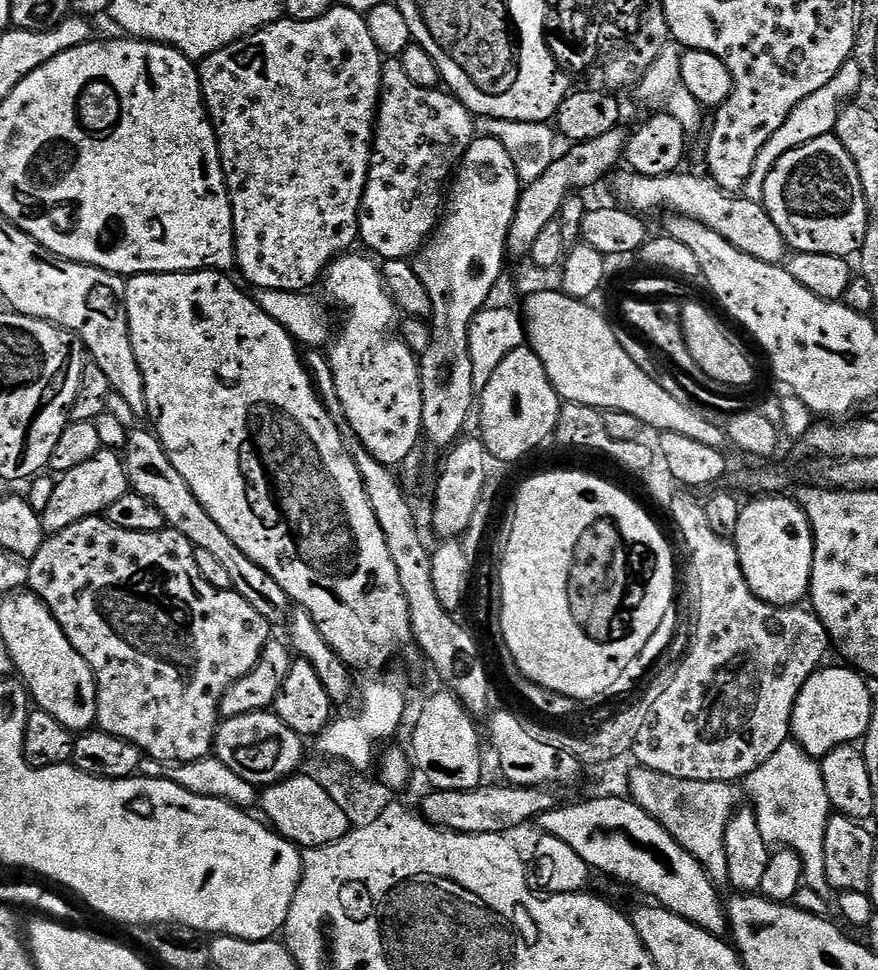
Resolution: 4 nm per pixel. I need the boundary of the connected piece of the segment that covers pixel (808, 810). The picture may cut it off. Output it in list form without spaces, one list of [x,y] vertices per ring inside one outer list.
[[[789,742],[778,746],[778,750],[774,754],[770,754],[770,758],[766,758],[766,762],[762,762],[762,766],[758,766],[758,770],[751,772],[746,777],[747,784],[748,796],[752,799],[750,807],[756,814],[758,828],[761,830],[766,844],[779,846],[781,849],[798,854],[804,871],[803,883],[810,890],[814,890],[814,894],[827,897],[830,889],[826,878],[826,826],[830,809],[819,763],[808,756],[799,744]]]

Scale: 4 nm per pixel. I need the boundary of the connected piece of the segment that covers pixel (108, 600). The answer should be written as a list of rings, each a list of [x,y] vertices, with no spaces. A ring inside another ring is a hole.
[[[103,515],[91,516],[61,532],[51,533],[44,545],[28,565],[27,591],[32,592],[54,614],[58,626],[70,638],[70,646],[86,658],[90,670],[96,679],[96,724],[99,731],[109,732],[126,742],[140,748],[141,753],[150,760],[163,760],[165,764],[185,764],[201,760],[213,751],[216,743],[216,729],[220,716],[220,699],[230,685],[238,682],[258,662],[262,650],[270,639],[270,626],[246,598],[234,591],[216,589],[206,582],[199,573],[195,562],[195,548],[182,534],[165,527],[162,532],[135,532],[134,530],[118,530]]]

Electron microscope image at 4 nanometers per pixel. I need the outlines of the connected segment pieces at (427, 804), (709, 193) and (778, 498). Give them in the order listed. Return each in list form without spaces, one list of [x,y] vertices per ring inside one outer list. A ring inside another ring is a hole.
[[[505,783],[504,788],[479,786],[465,792],[442,792],[433,790],[428,797],[419,801],[418,812],[437,828],[449,828],[462,834],[511,833],[511,828],[535,821],[542,814],[557,807],[558,800],[551,787],[527,788]]]
[[[631,170],[623,171],[617,171],[611,177],[612,192],[616,195],[615,203],[619,207],[637,214],[656,212],[659,208],[665,208],[665,213],[676,213],[702,222],[702,226],[714,230],[714,234],[722,234],[722,238],[726,238],[730,246],[738,246],[742,254],[750,254],[750,258],[758,258],[758,262],[779,265],[785,263],[790,249],[782,238],[782,230],[774,226],[774,218],[770,218],[763,203],[750,201],[743,194],[723,192],[704,174],[687,176],[684,170],[677,170],[670,176],[643,176]]]
[[[764,494],[740,510],[734,543],[738,562],[750,590],[760,600],[779,608],[801,603],[812,587],[814,542],[808,515],[788,494]]]

